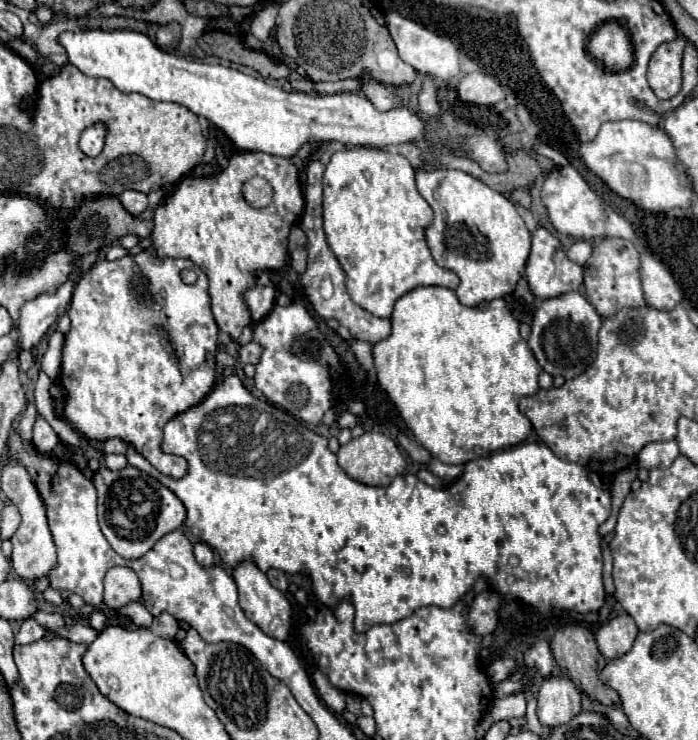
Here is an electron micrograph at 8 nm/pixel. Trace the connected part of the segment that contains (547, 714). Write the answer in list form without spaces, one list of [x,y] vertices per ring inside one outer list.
[[[549,676],[539,688],[537,716],[541,724],[567,724],[581,712],[581,690],[567,676]]]

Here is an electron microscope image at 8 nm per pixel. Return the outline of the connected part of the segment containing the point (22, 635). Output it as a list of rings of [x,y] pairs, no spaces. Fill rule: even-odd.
[[[25,620],[19,628],[19,632],[15,634],[15,642],[17,644],[31,644],[43,636],[45,636],[45,630],[35,620]]]

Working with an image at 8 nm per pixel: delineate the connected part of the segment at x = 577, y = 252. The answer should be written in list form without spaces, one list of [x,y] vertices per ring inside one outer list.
[[[577,242],[577,244],[573,244],[573,246],[567,250],[567,256],[569,256],[573,262],[583,264],[583,262],[591,256],[591,252],[593,252],[593,246],[591,246],[589,242]]]

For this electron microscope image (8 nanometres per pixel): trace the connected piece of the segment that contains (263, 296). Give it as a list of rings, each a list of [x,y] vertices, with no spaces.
[[[255,284],[243,292],[243,300],[245,300],[245,306],[247,306],[253,322],[259,322],[261,318],[265,318],[271,312],[271,308],[275,304],[275,294],[277,292],[273,286],[259,286],[259,284]]]

